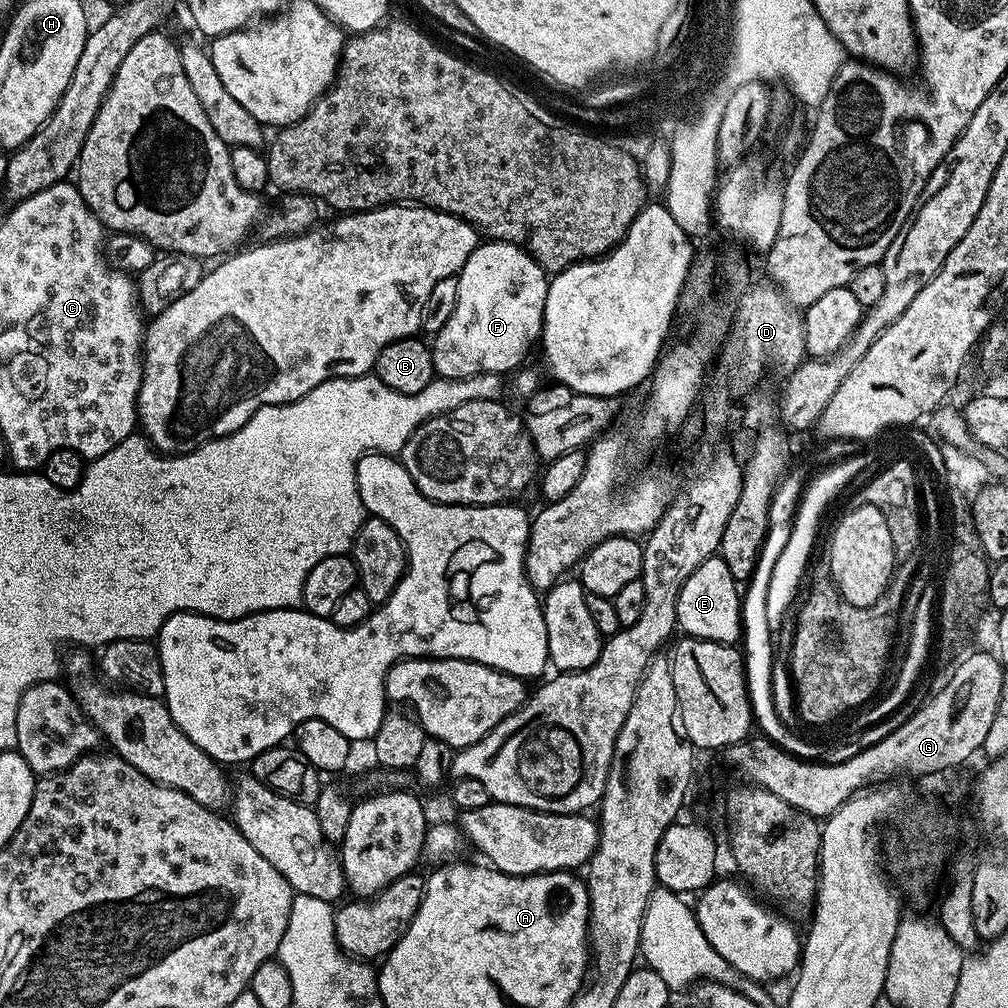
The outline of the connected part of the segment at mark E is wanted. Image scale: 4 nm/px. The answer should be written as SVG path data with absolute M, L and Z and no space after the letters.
M717 554L706 562L702 562L698 566L698 570L694 570L694 574L690 574L690 578L686 578L686 582L678 594L676 622L679 631L688 638L709 640L710 642L730 645L735 645L741 639L742 592L738 587L738 581L734 578L734 574L730 574L730 566L726 566L726 562L720 555Z

